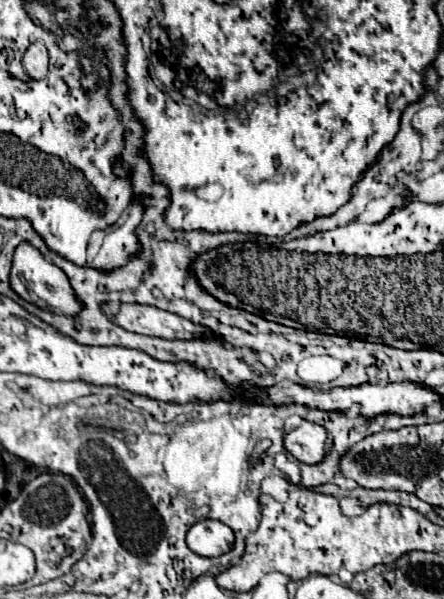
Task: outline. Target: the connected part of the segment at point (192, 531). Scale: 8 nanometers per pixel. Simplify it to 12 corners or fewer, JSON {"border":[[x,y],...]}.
{"border":[[199,520],[187,546],[207,558],[231,550],[233,532],[219,520]]}

